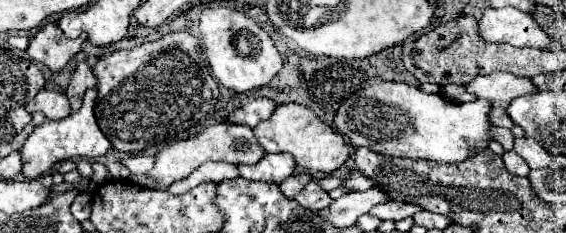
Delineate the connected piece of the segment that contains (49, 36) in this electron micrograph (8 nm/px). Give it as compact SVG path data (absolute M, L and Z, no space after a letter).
M48 23L38 31L38 35L30 39L28 53L32 59L44 63L52 71L60 71L82 49L82 43L86 39L86 33L76 39L68 39L58 25Z

